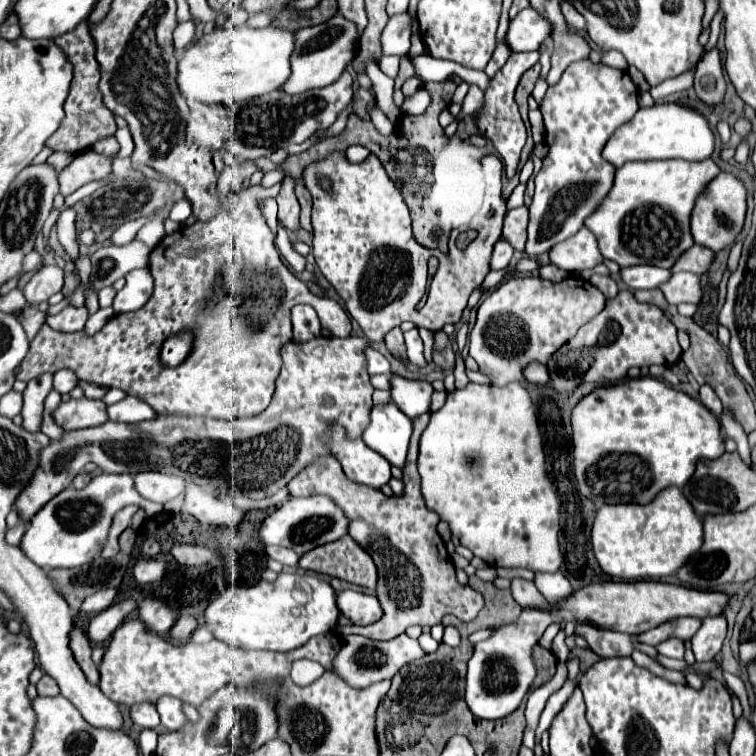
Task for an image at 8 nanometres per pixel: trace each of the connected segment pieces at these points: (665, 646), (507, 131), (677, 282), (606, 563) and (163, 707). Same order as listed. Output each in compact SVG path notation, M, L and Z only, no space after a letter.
M670 638L666 642L660 642L656 646L656 650L658 650L658 654L668 656L668 658L682 658L684 656L684 642L678 638Z
M520 52L520 54L512 54L508 58L508 62L502 66L502 70L492 78L490 82L490 88L486 90L486 100L484 100L484 106L482 110L478 110L478 128L480 132L494 144L494 148L500 152L502 156L502 162L504 162L504 170L506 170L506 176L512 178L514 172L516 172L516 166L518 166L518 160L520 160L520 152L522 152L522 146L526 142L526 126L522 122L522 116L518 112L518 106L514 102L514 90L522 78L522 74L532 68L540 58L540 52Z
M680 272L680 274L672 274L672 278L660 286L660 290L664 292L666 300L674 306L678 304L700 304L702 296L704 296L704 286L698 274L688 274L688 272Z
M676 486L664 488L652 502L644 506L640 504L602 506L596 512L592 528L592 548L602 572L622 580L660 580L664 576L672 576L676 574L676 570L680 570L680 566L684 566L684 562L688 562L692 554L696 554L696 550L700 550L702 542L704 542L702 520L696 516L692 504L684 498L682 490Z
M164 696L158 700L156 704L156 710L160 714L160 720L162 720L162 726L166 726L168 730L180 730L188 724L188 718L182 710L182 702L172 698L172 696Z

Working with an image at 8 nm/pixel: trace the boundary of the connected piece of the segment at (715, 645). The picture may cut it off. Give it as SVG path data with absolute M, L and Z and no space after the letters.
M722 614L714 618L704 618L702 628L692 638L692 652L696 656L696 662L714 660L714 656L722 648L724 638L726 638L726 618Z

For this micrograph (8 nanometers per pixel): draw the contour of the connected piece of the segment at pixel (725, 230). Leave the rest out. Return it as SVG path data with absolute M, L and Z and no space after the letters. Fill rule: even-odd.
M722 172L716 180L712 180L706 190L700 194L696 200L696 206L692 210L692 236L694 242L700 246L706 246L714 252L720 252L728 246L732 246L738 238L738 234L744 228L744 218L746 218L746 184L736 178L730 172ZM732 216L732 220L730 220Z

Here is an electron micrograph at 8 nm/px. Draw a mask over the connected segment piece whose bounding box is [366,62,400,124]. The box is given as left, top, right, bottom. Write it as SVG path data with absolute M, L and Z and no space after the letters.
M370 62L366 66L366 74L368 78L372 80L372 86L374 86L374 96L376 96L376 102L378 106L384 110L384 114L396 124L398 118L400 118L400 112L396 110L394 102L392 102L392 88L394 88L394 80L388 78L380 68L378 64Z

